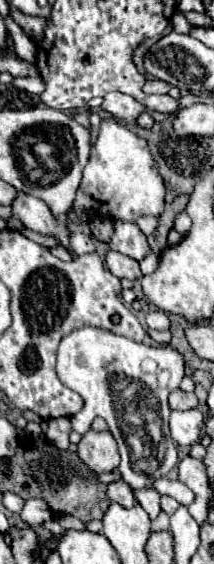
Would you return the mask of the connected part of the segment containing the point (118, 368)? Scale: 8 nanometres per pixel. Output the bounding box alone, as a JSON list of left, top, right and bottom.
[56,328,184,490]

